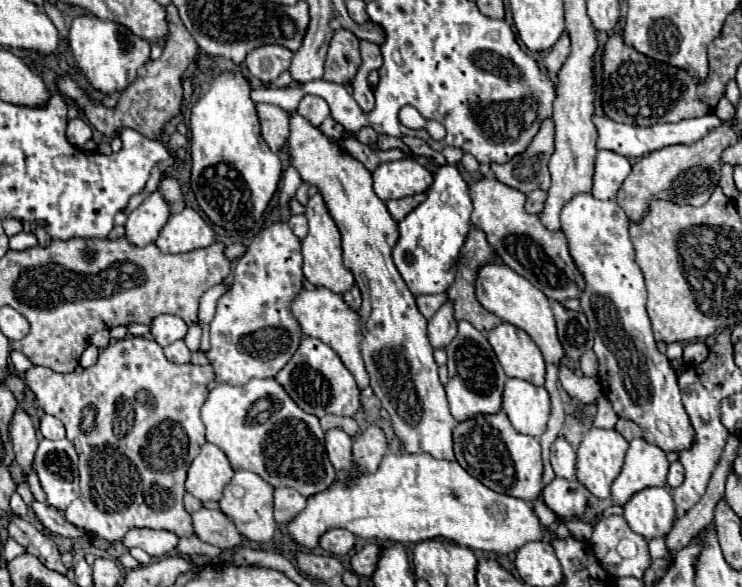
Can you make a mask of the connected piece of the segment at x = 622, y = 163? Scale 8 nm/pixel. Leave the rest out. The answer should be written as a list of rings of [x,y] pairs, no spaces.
[[[598,151],[596,171],[594,171],[594,199],[616,199],[616,193],[630,173],[630,163],[626,157],[612,151]]]

